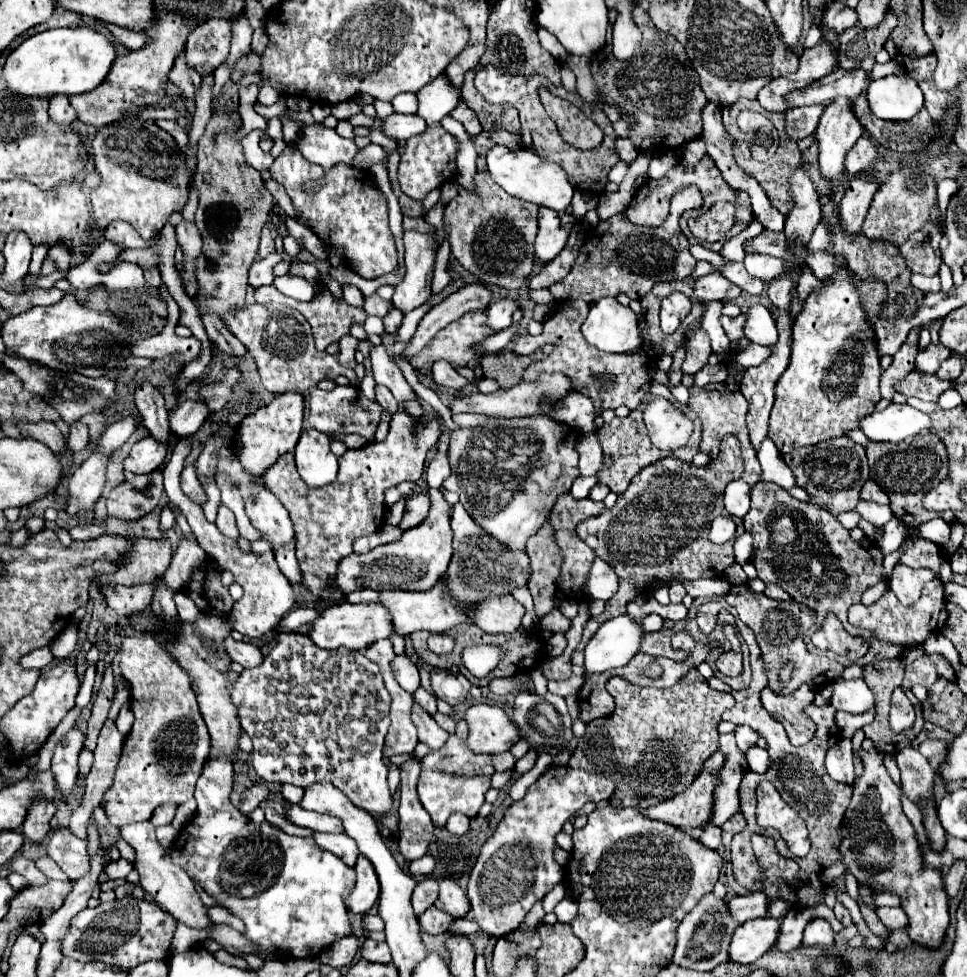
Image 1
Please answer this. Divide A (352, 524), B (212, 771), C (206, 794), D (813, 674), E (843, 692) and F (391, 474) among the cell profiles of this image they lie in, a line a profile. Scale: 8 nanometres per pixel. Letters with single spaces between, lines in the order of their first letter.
A F
B C
D
E

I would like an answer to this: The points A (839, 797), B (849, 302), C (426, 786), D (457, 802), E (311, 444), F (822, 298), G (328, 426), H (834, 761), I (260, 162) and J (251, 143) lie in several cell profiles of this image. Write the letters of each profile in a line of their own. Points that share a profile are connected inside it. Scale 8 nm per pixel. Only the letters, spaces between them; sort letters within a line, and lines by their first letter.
A
B F
C D
E
G
H
I J

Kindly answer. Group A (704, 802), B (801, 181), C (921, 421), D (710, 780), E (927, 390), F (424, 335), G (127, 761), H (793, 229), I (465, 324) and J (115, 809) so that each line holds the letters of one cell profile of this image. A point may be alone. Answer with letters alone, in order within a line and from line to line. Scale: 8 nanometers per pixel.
A D
B H
C
E
F
G J
I

